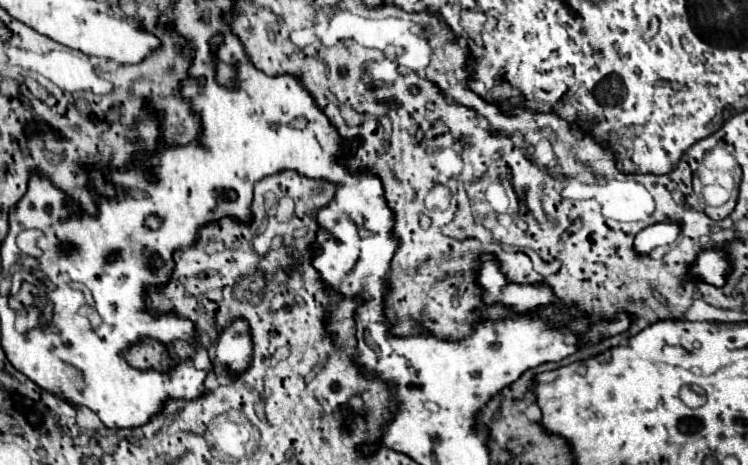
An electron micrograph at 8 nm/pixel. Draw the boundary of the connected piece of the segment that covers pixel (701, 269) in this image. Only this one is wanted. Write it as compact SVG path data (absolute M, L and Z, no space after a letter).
M713 249L703 251L689 271L689 279L701 279L705 283L721 287L725 283L725 275L731 271L725 251Z

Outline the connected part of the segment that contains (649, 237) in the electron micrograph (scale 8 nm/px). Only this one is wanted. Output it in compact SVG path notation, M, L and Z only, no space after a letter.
M655 223L653 227L647 227L641 233L637 233L635 247L639 253L651 253L657 247L673 245L679 233L681 229L677 223Z

